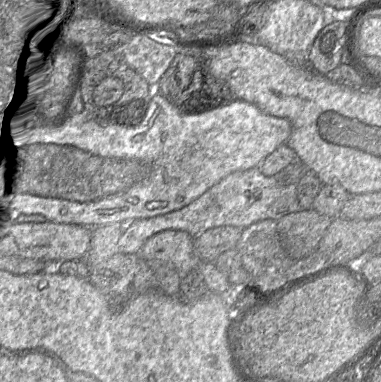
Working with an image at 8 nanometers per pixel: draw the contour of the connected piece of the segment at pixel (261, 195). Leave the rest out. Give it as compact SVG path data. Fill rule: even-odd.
M260 167L234 172L206 191L186 207L149 219L139 219L124 225L117 252L138 254L145 242L157 233L180 230L198 237L209 229L235 226L242 229L265 219L278 221L285 215L301 211L296 185L282 185L275 177L265 176Z

